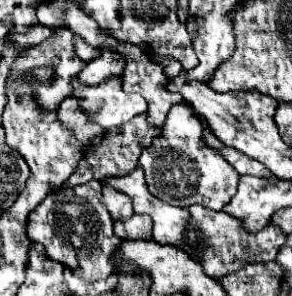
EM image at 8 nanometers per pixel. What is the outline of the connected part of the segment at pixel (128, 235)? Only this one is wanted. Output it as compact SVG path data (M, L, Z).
M134 214L128 222L114 222L114 234L122 240L150 240L152 220L144 214Z

